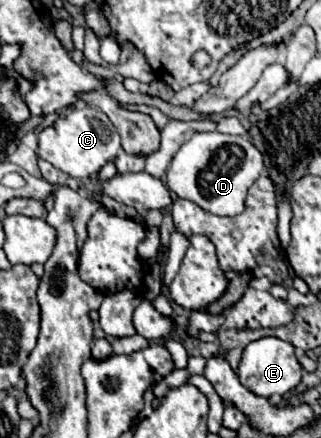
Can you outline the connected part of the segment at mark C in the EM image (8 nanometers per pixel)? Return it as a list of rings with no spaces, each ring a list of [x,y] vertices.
[[[91,106],[73,108],[73,112],[65,118],[59,118],[53,126],[47,126],[39,132],[39,146],[37,154],[51,162],[61,172],[69,174],[71,178],[85,180],[87,176],[95,176],[109,160],[113,160],[121,150],[119,134],[111,120],[103,112]]]

